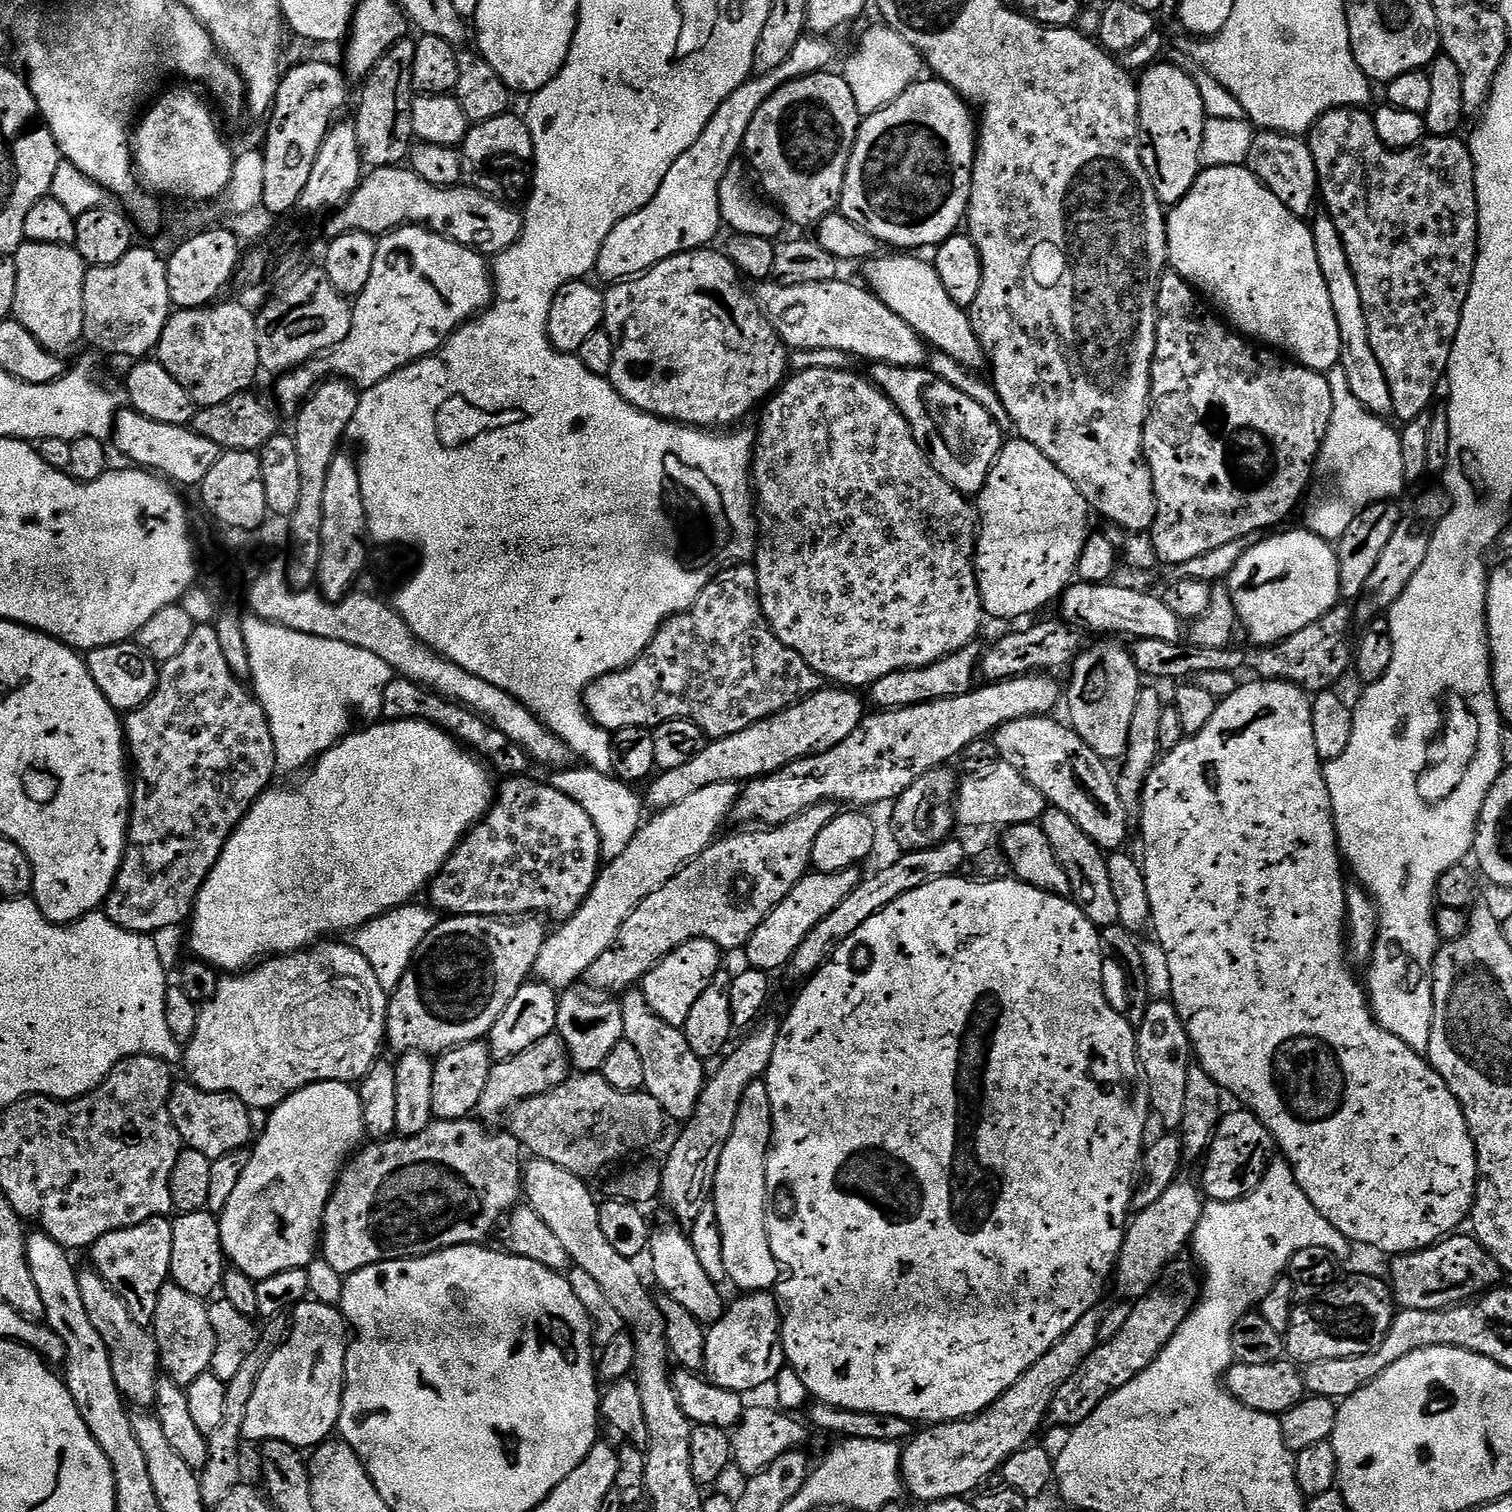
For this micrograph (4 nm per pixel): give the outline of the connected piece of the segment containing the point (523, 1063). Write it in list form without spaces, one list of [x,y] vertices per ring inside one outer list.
[[[555,1034],[542,1038],[542,1042],[534,1042],[530,1050],[522,1050],[522,1054],[514,1054],[514,1058],[493,1063],[490,1078],[486,1078],[486,1090],[482,1090],[482,1098],[478,1098],[475,1115],[485,1125],[499,1125],[496,1123],[499,1120],[501,1123],[520,1101],[554,1090],[566,1082],[569,1075],[568,1047]]]

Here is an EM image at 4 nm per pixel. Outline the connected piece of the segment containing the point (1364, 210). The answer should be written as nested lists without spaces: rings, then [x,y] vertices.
[[[1363,107],[1332,108],[1316,123],[1310,133],[1310,143],[1314,162],[1318,166],[1322,202],[1328,206],[1327,213],[1338,226],[1338,234],[1342,234],[1342,242],[1346,246],[1346,254],[1350,258],[1350,266],[1354,270],[1354,278],[1358,282],[1358,294],[1362,294],[1362,306],[1366,310],[1366,326],[1370,326],[1370,346],[1374,346],[1374,354],[1378,354],[1382,370],[1388,376],[1390,392],[1393,395],[1394,416],[1400,422],[1417,420],[1433,407],[1432,399],[1436,396],[1436,387],[1441,387],[1448,371],[1450,354],[1454,346],[1454,338],[1458,334],[1458,326],[1462,322],[1462,310],[1472,285],[1472,275],[1476,265],[1476,254],[1480,243],[1480,227],[1478,226],[1478,202],[1476,201],[1476,167],[1472,161],[1472,150],[1467,143],[1460,141],[1459,135],[1433,136],[1420,141],[1409,148],[1395,149],[1383,144],[1378,136],[1376,121],[1371,111]]]

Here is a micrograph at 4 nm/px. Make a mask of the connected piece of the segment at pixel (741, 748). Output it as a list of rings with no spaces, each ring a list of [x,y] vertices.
[[[824,686],[805,700],[790,705],[770,718],[751,724],[738,734],[712,740],[704,747],[702,754],[690,758],[690,762],[674,770],[660,772],[647,785],[647,803],[649,800],[656,810],[669,808],[682,802],[682,798],[690,798],[690,794],[695,794],[705,786],[714,786],[714,782],[734,784],[754,780],[758,776],[769,776],[771,772],[793,764],[804,756],[825,752],[838,746],[838,742],[854,734],[854,730],[866,715],[863,702],[856,696],[859,695],[855,691],[845,690],[840,686]]]

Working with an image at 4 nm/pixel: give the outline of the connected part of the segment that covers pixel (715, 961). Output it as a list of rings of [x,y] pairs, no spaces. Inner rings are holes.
[[[698,938],[686,942],[675,948],[654,970],[645,974],[642,981],[642,991],[646,1002],[650,1002],[650,1008],[654,1014],[670,1026],[683,1029],[686,1018],[690,1018],[690,1006],[698,1002],[698,998],[706,991],[706,986],[715,978],[716,973],[721,971],[720,956],[722,949],[707,938]]]

